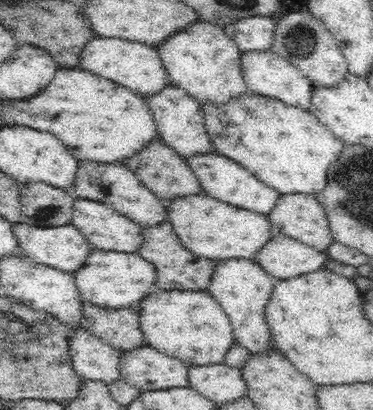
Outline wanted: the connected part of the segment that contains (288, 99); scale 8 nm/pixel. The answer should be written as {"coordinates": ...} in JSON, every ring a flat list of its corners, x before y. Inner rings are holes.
{"coordinates":[[246,51,242,53,242,78,248,84,249,95,272,97,286,105,309,111,313,84,295,65,271,51]]}

